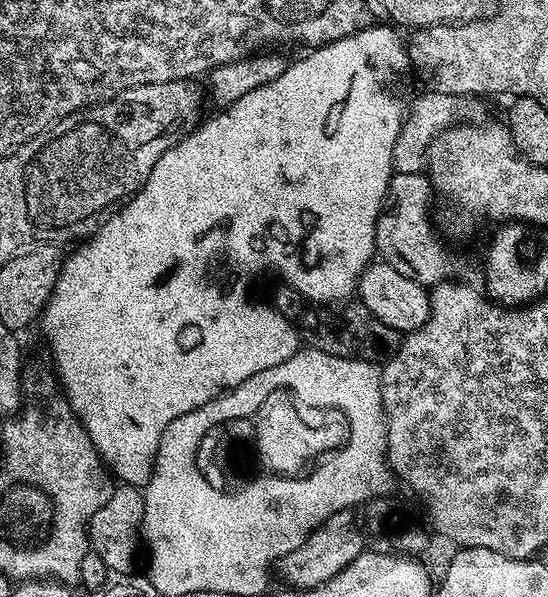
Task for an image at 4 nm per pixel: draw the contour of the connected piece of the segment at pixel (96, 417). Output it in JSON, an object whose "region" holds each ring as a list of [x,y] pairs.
{"region":[[[388,24],[372,25],[358,29],[356,33],[338,41],[316,46],[294,65],[293,62],[286,64],[279,79],[263,87],[255,87],[255,91],[247,91],[243,99],[233,105],[224,106],[217,111],[221,113],[215,114],[210,121],[202,120],[196,129],[186,133],[160,157],[141,190],[117,213],[108,217],[92,237],[82,240],[70,257],[68,254],[64,258],[53,294],[49,296],[45,311],[39,318],[39,326],[41,325],[41,333],[49,344],[49,353],[53,356],[52,368],[65,398],[83,423],[87,435],[91,435],[98,455],[118,482],[138,487],[148,485],[159,443],[163,439],[163,431],[167,431],[171,422],[179,419],[179,415],[187,415],[187,411],[195,411],[211,399],[228,393],[239,383],[251,379],[251,375],[267,371],[267,367],[279,367],[279,363],[291,359],[291,355],[295,355],[297,350],[302,348],[299,329],[288,321],[284,312],[278,317],[273,317],[269,312],[262,313],[259,318],[251,311],[225,313],[231,309],[231,303],[223,299],[223,295],[211,284],[210,274],[214,272],[216,256],[228,252],[247,255],[250,249],[256,247],[260,253],[276,256],[279,266],[287,271],[290,281],[293,281],[293,286],[315,287],[316,300],[318,297],[325,305],[331,304],[332,301],[348,302],[348,297],[358,292],[361,273],[377,253],[375,227],[385,205],[385,198],[389,196],[389,180],[395,172],[395,139],[399,139],[399,131],[411,108],[410,102],[405,102],[409,97],[409,77],[411,78],[406,42],[403,37],[401,41],[402,34]]]}

